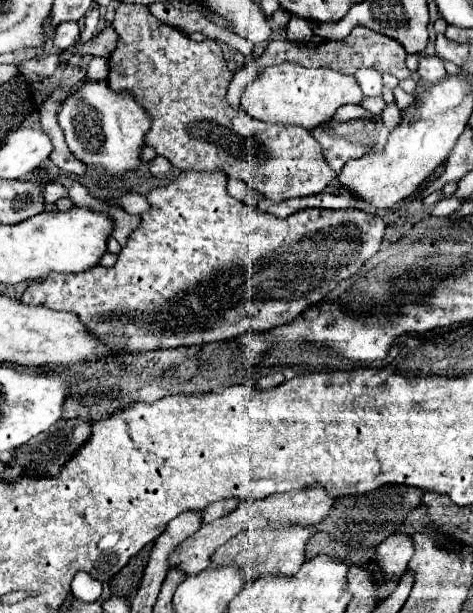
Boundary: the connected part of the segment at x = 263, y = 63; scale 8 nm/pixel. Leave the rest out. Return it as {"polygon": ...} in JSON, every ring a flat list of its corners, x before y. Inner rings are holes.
{"polygon":[[354,27,352,33,346,39,342,39,342,41,322,41,316,47,308,47,306,43,294,43,294,41,288,41,288,39,272,41,260,57,246,63,234,75,230,89,228,89,228,95,226,95,226,101,232,107,238,107,240,97,246,91,246,85,250,85,250,81,254,81,262,69,266,69,270,65,280,65,280,63,286,63,286,61,298,63,298,65,304,65,304,67,328,67,328,69,334,69,334,71,340,71,340,73,356,73,356,69,372,67,378,73,390,73,400,81,408,79,412,75,410,69,406,67,406,51,398,41,394,41,394,39,382,35,382,33,376,33,372,29,366,29,366,27]]}

